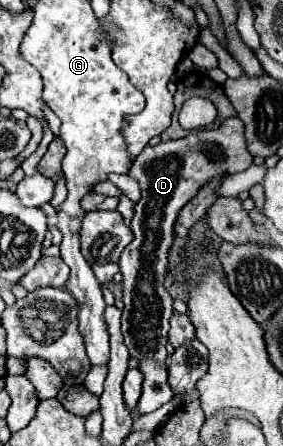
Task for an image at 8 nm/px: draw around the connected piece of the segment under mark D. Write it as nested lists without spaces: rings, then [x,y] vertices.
[[[235,116],[229,120],[223,120],[219,128],[215,130],[193,130],[185,138],[171,140],[171,142],[159,142],[157,146],[145,146],[143,152],[133,160],[129,176],[133,176],[139,182],[141,188],[141,200],[135,204],[135,214],[131,220],[133,230],[133,242],[127,244],[123,250],[123,256],[119,258],[119,270],[121,270],[121,286],[123,286],[123,312],[121,312],[121,332],[125,338],[125,346],[133,358],[139,360],[139,370],[143,374],[143,392],[137,402],[137,410],[141,414],[149,414],[169,402],[173,398],[173,390],[167,382],[167,332],[169,332],[169,316],[173,314],[173,298],[165,290],[165,274],[167,274],[167,252],[173,244],[173,224],[177,220],[179,210],[199,192],[203,184],[207,184],[213,176],[229,176],[237,174],[241,170],[247,170],[253,164],[253,156],[247,152],[245,140],[243,140],[243,122]]]

